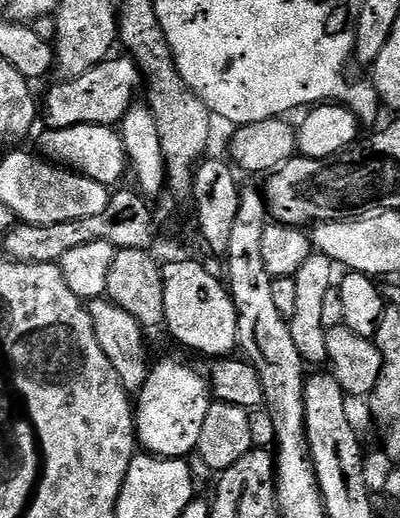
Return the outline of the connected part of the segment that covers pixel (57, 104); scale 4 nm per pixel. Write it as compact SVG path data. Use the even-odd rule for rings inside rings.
M128 55L114 56L96 65L81 77L58 80L58 85L49 89L43 101L43 121L51 129L66 129L76 125L108 125L116 126L123 115L135 104L133 97L143 85L143 78L132 57Z

